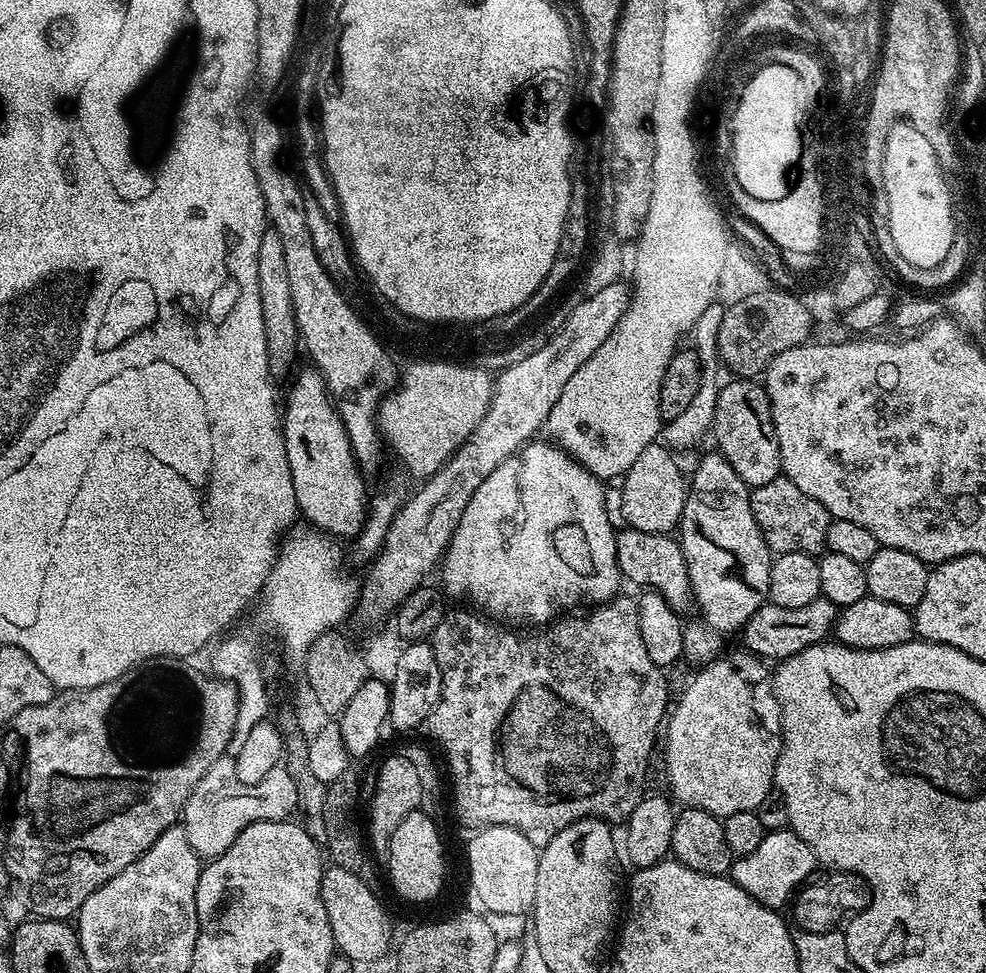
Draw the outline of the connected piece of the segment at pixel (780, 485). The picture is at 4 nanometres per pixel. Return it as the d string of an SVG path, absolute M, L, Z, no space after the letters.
M781 474L774 478L774 482L751 489L750 510L754 510L754 522L758 522L758 530L762 530L762 538L766 538L768 549L774 554L819 557L827 549L826 532L834 518L822 502L814 502L810 494L802 494L787 476Z

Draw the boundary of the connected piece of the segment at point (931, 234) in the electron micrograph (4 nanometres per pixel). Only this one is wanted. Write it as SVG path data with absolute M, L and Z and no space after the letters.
M912 124L896 128L892 144L884 144L882 185L889 199L890 238L894 238L898 254L910 266L933 268L950 250L950 195L943 188L944 183L944 172L933 146Z

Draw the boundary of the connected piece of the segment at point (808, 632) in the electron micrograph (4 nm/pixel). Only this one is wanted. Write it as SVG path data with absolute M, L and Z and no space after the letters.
M821 595L814 602L806 602L806 606L778 606L766 602L744 623L742 637L744 636L745 645L743 644L743 647L751 655L763 658L765 661L785 660L810 646L825 643L833 635L837 615L836 604Z

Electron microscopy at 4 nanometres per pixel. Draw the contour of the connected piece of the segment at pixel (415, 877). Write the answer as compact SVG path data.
M427 811L409 814L390 838L386 855L388 876L400 896L408 900L432 900L444 888L444 844Z

